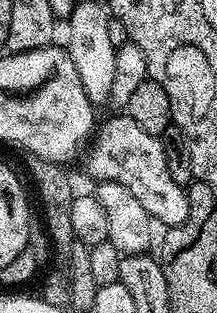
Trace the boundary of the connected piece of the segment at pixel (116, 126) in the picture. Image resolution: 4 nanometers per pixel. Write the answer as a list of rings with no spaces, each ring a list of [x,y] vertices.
[[[127,116],[109,118],[105,123],[96,127],[92,135],[93,147],[89,150],[89,159],[85,166],[93,180],[102,182],[118,182],[123,184],[147,208],[154,223],[168,228],[183,224],[189,211],[189,195],[186,187],[175,184],[171,180],[171,172],[167,168],[167,156],[160,137],[151,132],[143,132],[135,120]]]

